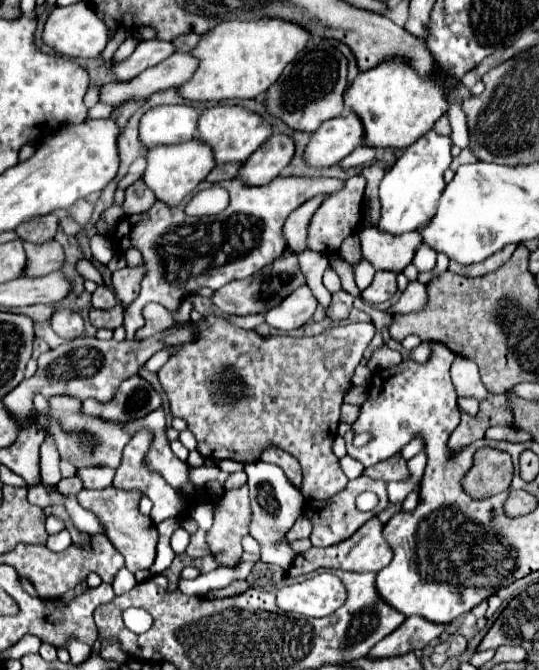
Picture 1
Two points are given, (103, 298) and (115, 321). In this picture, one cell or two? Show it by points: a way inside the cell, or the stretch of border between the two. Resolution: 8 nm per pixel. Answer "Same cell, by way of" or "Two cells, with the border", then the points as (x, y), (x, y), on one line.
Two cells, with the border (93, 307), (97, 307), (98, 309), (111, 309), (114, 305), (117, 305), (118, 303)

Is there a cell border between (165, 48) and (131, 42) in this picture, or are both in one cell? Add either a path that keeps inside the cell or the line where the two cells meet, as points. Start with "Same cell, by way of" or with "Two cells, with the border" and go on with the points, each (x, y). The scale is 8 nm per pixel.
Two cells, with the border (113, 60), (127, 59), (136, 50), (136, 47), (141, 43), (142, 39)

